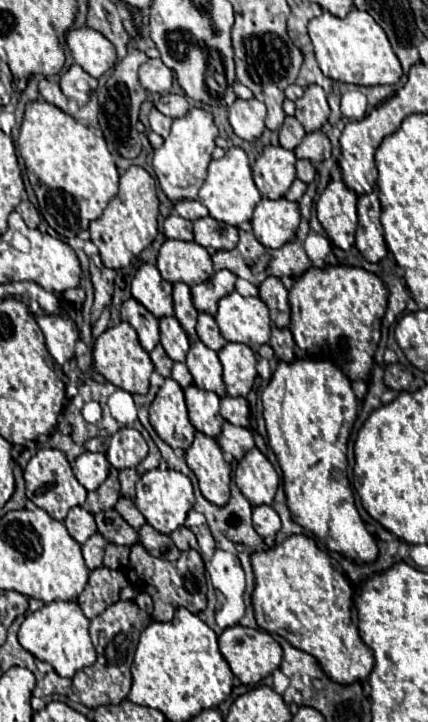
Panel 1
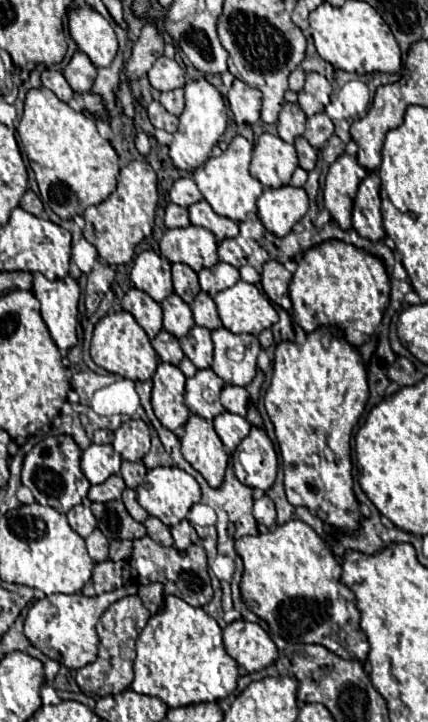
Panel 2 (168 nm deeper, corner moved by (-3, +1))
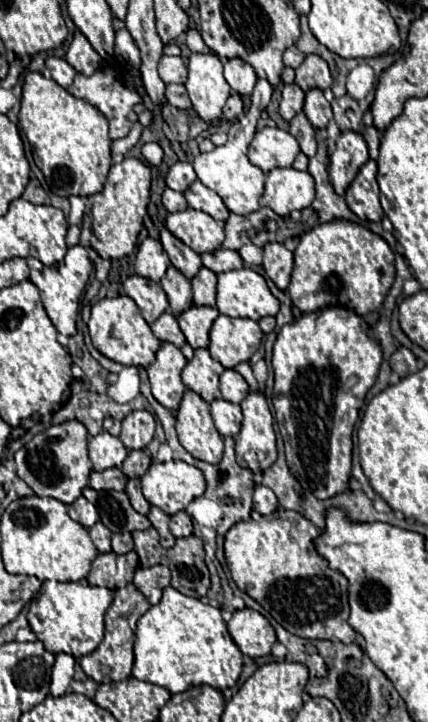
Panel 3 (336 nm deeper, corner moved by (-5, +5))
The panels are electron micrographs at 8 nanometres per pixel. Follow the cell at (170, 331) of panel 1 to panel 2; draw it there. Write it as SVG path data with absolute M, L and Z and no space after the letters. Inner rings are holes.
M175 293L167 297L167 301L163 301L161 307L163 307L163 329L175 335L177 339L185 337L195 327L189 305Z

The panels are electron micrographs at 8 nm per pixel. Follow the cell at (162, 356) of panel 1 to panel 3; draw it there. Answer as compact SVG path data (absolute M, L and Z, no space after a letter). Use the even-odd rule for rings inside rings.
M165 311L157 321L151 323L151 331L155 333L157 339L169 341L169 343L173 343L173 345L177 345L177 347L181 347L181 345L185 343L185 335L183 335L183 331L179 329L177 319L175 319L173 313L169 313L169 311Z

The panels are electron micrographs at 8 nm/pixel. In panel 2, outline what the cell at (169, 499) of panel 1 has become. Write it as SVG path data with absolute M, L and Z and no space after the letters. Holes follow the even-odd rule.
M155 467L149 469L143 483L137 487L137 499L139 505L153 517L157 517L163 525L173 527L179 521L183 521L189 513L189 509L199 503L201 499L201 489L199 483L195 481L195 477L191 477L189 473L185 473L183 469L177 467Z

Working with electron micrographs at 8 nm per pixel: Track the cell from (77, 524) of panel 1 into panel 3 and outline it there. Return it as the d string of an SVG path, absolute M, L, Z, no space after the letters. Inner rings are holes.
M79 497L77 501L73 501L71 505L67 505L67 513L73 521L81 523L83 527L93 527L99 521L99 513L95 509L93 503L89 503L85 497Z

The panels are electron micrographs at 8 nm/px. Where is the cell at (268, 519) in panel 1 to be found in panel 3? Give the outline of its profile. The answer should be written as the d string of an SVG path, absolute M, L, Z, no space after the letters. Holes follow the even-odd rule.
M255 485L255 493L253 493L253 507L261 513L261 515L269 515L277 509L277 497L275 493L265 487L265 485Z

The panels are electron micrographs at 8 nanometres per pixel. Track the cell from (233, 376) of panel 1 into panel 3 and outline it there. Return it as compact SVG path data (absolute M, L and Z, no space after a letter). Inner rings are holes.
M219 315L209 333L209 351L223 367L233 369L237 363L249 361L249 357L257 351L261 337L263 331L257 321Z

